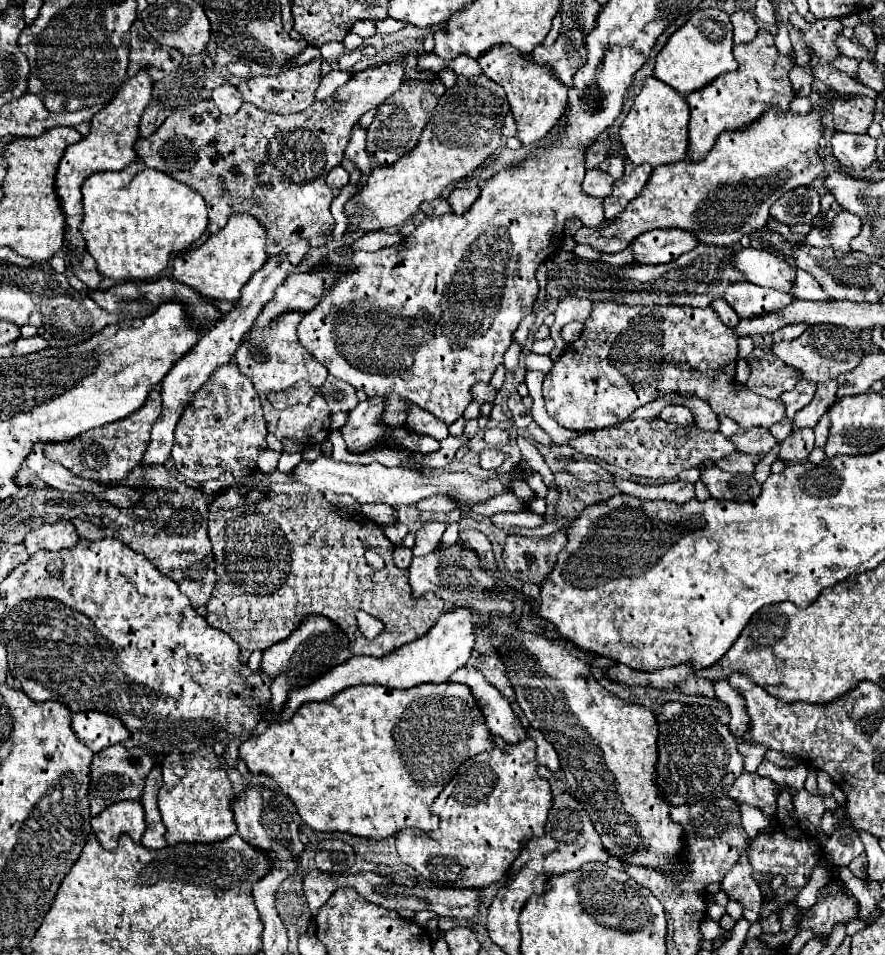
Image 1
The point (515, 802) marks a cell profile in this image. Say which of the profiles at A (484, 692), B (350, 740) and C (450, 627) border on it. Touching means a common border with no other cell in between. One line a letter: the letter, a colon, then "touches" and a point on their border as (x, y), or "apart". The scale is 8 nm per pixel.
A: touches (508, 742)
B: touches (441, 791)
C: apart

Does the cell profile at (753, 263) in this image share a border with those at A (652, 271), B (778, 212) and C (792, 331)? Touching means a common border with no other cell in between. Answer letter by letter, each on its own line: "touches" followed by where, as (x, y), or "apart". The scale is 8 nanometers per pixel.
A: touches (733, 266)
B: apart
C: apart

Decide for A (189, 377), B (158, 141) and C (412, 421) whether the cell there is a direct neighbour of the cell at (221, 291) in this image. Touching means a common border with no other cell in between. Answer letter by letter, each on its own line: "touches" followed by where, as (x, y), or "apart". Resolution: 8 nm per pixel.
A: touches (249, 279)
B: touches (257, 220)
C: apart

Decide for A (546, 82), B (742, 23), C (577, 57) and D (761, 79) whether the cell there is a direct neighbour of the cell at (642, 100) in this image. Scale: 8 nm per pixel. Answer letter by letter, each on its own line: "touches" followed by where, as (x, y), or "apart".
A: apart
B: apart
C: apart
D: touches (688, 126)

